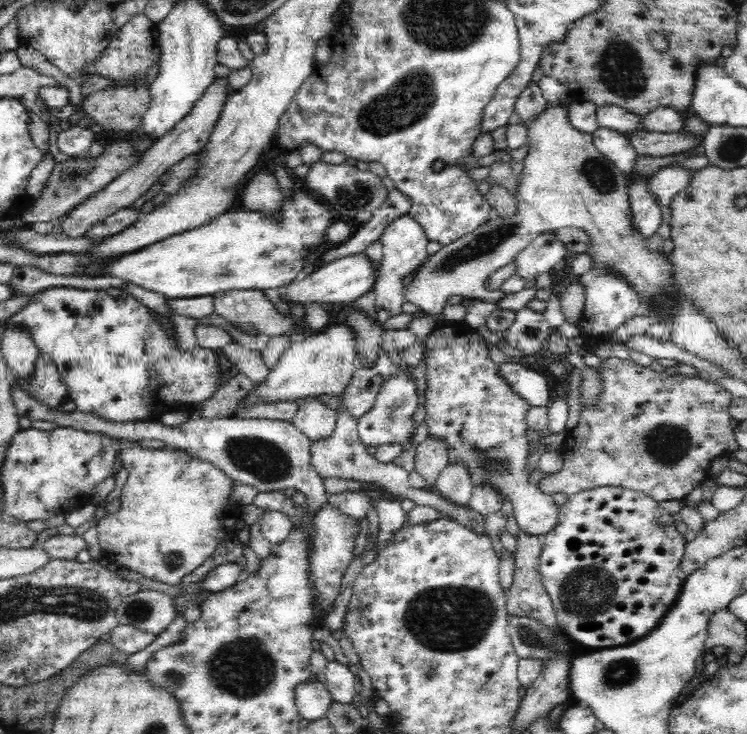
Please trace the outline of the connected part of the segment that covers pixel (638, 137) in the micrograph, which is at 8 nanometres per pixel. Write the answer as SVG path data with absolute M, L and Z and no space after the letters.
M634 130L632 134L622 133L628 137L628 141L634 147L636 156L668 156L678 154L698 146L700 142L688 135L682 135L680 131L671 133L646 132L644 130Z

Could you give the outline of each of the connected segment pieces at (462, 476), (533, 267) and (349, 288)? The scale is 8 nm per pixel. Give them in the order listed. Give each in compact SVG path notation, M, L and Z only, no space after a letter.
M447 465L435 484L442 498L458 506L464 506L471 499L473 488L464 465Z
M552 232L540 234L531 244L522 248L515 260L515 274L524 282L548 273L567 254L564 244Z
M364 253L346 256L318 268L306 277L294 278L286 286L282 286L285 291L281 298L288 305L299 304L304 309L312 303L349 304L373 288L374 276L373 265Z

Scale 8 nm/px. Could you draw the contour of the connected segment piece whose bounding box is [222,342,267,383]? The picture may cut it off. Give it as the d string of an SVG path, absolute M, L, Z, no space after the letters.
M235 342L225 345L222 349L240 373L245 374L253 383L264 382L267 367L261 354Z

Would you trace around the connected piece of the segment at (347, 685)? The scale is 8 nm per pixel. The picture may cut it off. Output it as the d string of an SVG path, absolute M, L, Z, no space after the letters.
M336 660L330 661L326 665L325 677L324 684L330 691L332 699L339 704L352 706L354 695L357 694L354 689L356 677L350 672L348 666Z

